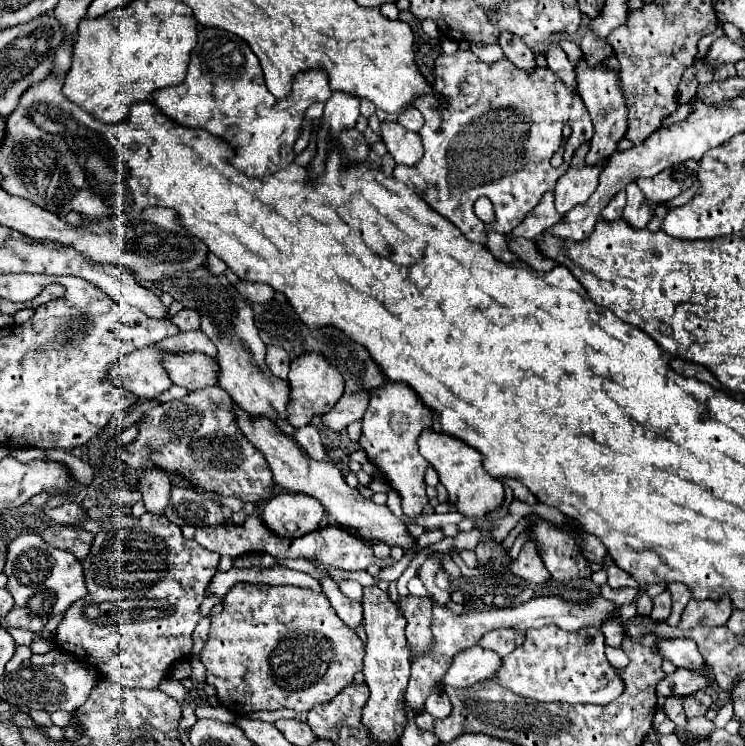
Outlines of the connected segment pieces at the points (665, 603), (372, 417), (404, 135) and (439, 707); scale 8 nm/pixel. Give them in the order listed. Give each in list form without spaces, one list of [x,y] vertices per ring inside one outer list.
[[[663,591],[661,595],[653,599],[651,615],[655,615],[655,619],[667,619],[671,615],[671,593],[669,591]]]
[[[385,381],[381,387],[371,391],[369,409],[363,415],[363,435],[359,437],[359,445],[367,453],[369,461],[385,475],[391,487],[401,495],[403,511],[409,517],[419,515],[421,509],[429,503],[423,483],[423,475],[429,463],[419,453],[417,437],[421,435],[423,429],[433,425],[431,421],[433,421],[433,409],[425,407],[419,395],[407,383],[393,383],[393,381]]]
[[[391,121],[381,123],[381,133],[387,151],[393,155],[397,165],[399,163],[415,165],[423,157],[423,143],[417,133],[407,131],[399,123],[391,123]]]
[[[433,693],[425,701],[425,711],[437,719],[443,719],[445,715],[451,713],[451,703],[447,693]]]

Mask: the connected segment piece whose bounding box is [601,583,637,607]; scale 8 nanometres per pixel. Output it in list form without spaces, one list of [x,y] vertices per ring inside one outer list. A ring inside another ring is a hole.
[[[607,583],[601,585],[601,597],[615,603],[617,607],[633,603],[635,595],[637,595],[637,589],[611,589],[611,587],[607,587]]]

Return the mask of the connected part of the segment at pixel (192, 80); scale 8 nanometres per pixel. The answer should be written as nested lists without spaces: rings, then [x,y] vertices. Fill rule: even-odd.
[[[205,27],[199,33],[197,45],[191,51],[189,69],[183,83],[153,91],[153,103],[161,109],[161,113],[165,113],[167,117],[173,117],[183,127],[205,129],[211,135],[221,137],[229,145],[233,145],[235,155],[231,157],[231,165],[237,171],[245,173],[247,177],[267,177],[287,167],[295,159],[293,145],[301,133],[305,111],[309,109],[309,105],[317,101],[327,101],[329,97],[331,97],[331,89],[327,83],[327,77],[321,71],[305,71],[297,75],[297,87],[293,87],[293,93],[289,95],[289,99],[285,101],[275,99],[265,85],[261,65],[255,59],[249,45],[241,37],[223,29],[215,29],[215,27]]]

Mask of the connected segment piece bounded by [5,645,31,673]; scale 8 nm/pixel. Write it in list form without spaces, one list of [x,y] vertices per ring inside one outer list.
[[[17,645],[17,651],[13,655],[13,659],[5,665],[5,673],[13,673],[23,661],[27,661],[31,657],[31,649],[29,647],[23,647],[23,645]]]

